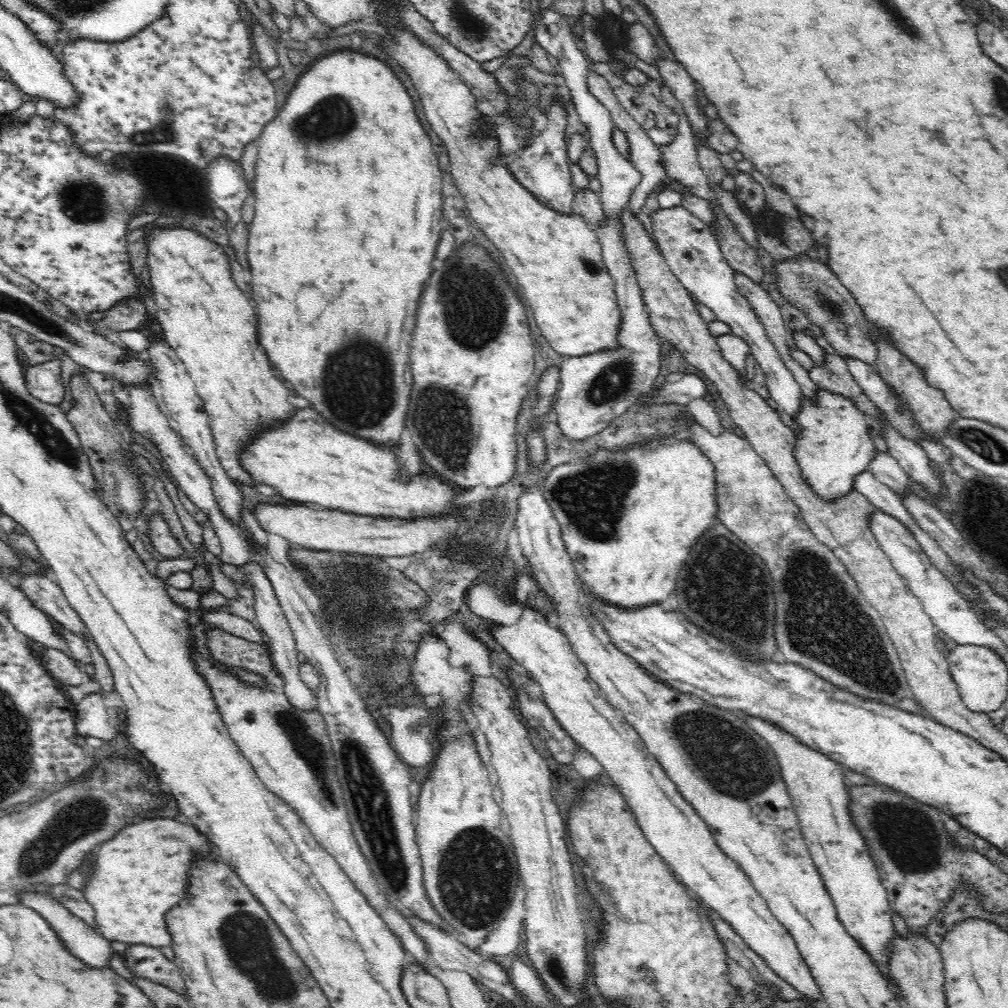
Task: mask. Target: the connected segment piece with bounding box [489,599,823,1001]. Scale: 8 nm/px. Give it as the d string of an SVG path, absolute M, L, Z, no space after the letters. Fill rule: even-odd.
M518 599L512 603L523 606L517 623L511 625L492 623L489 626L490 634L499 646L506 650L511 660L520 666L521 671L531 677L531 680L539 686L544 701L546 701L545 707L552 711L553 718L557 720L569 738L574 738L579 746L588 750L602 764L608 778L614 782L614 786L633 812L637 826L640 827L645 838L653 846L653 850L660 855L660 858L667 863L677 879L690 892L694 893L700 902L724 919L725 923L736 932L736 935L739 935L741 940L744 940L754 952L757 952L771 971L803 996L807 996L811 1000L822 1001L822 991L812 977L812 973L809 972L808 965L805 964L804 958L796 946L796 941L785 931L779 920L772 915L772 912L766 907L765 901L757 895L745 872L720 850L708 825L681 795L677 786L669 779L661 764L657 762L657 758L647 751L644 741L634 730L634 727L618 709L612 708L608 703L607 697L599 689L597 682L590 678L584 664L573 653L564 633L557 625L551 623L550 618L546 618L538 609L530 607L528 603L520 602Z

